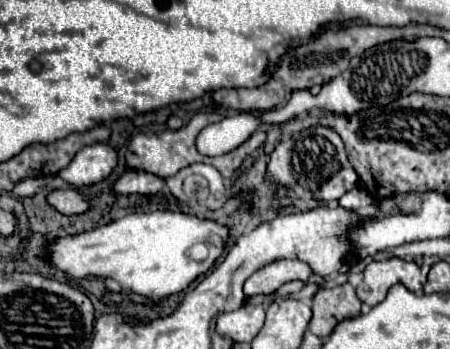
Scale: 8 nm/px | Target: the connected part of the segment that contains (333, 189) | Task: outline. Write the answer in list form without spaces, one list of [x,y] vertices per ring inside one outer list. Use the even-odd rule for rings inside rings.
[[[351,167],[341,169],[335,175],[331,175],[325,183],[321,183],[321,187],[317,191],[313,191],[313,197],[321,203],[327,203],[331,199],[339,199],[343,193],[357,187],[357,181],[359,181],[359,177]]]

